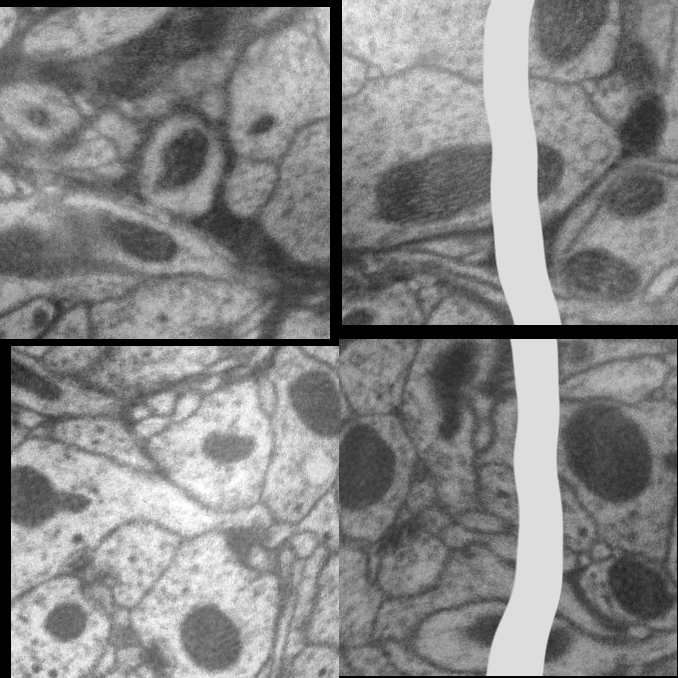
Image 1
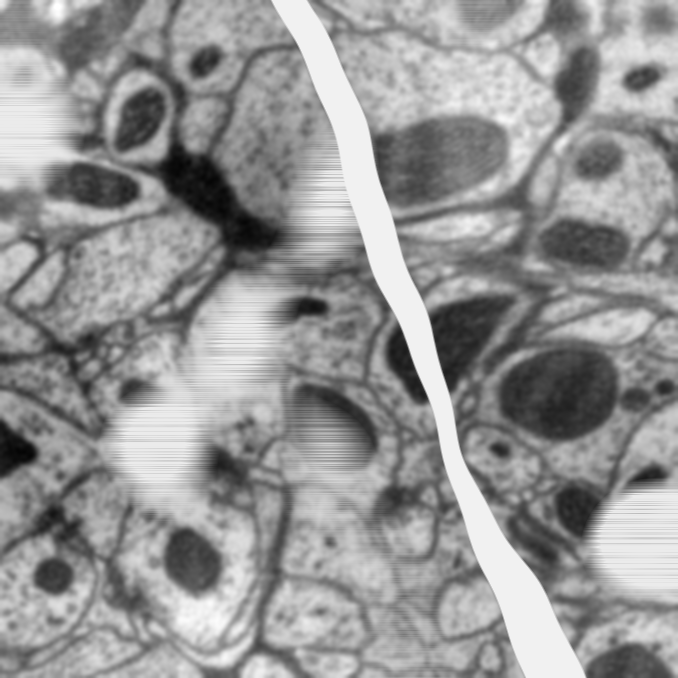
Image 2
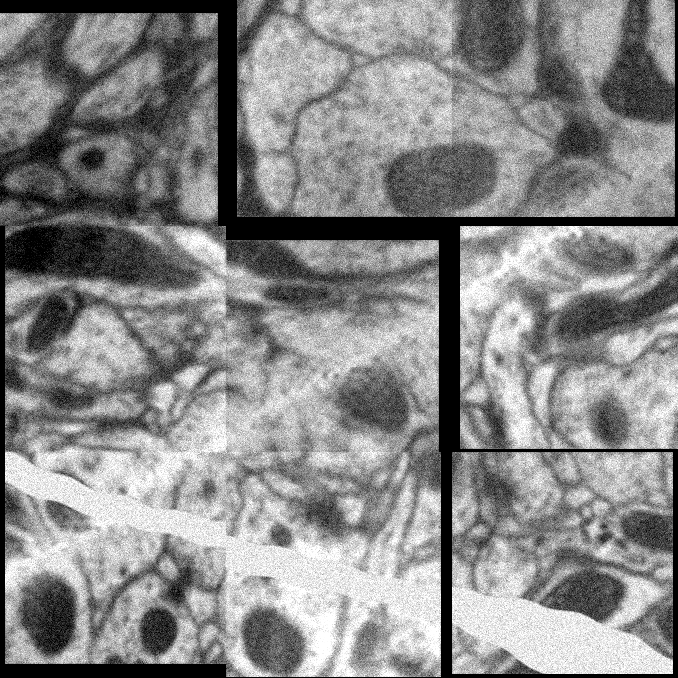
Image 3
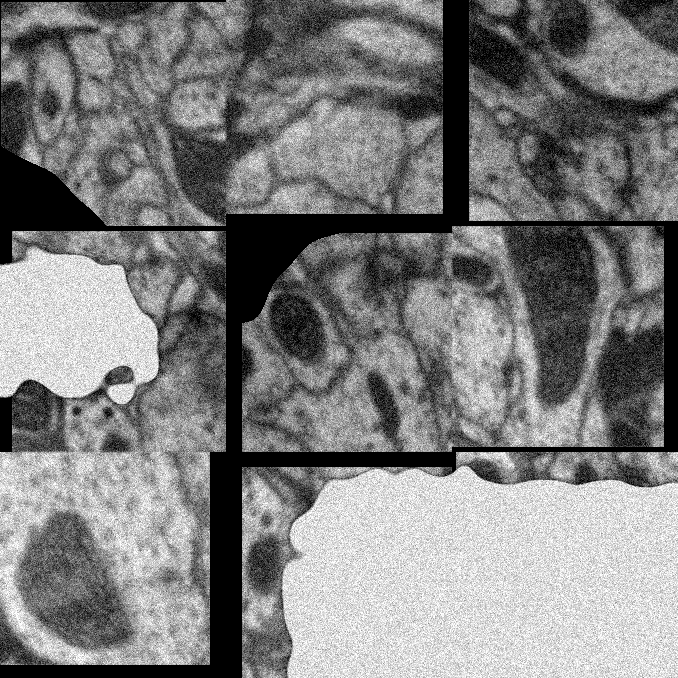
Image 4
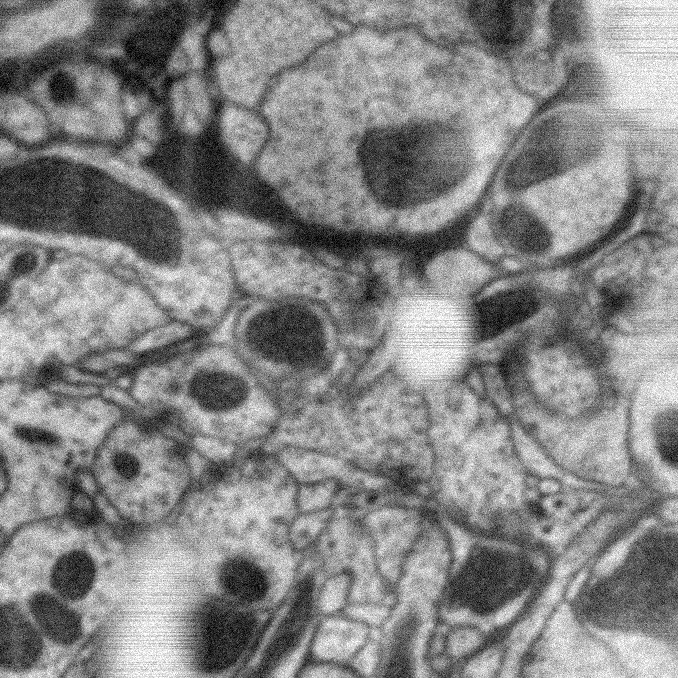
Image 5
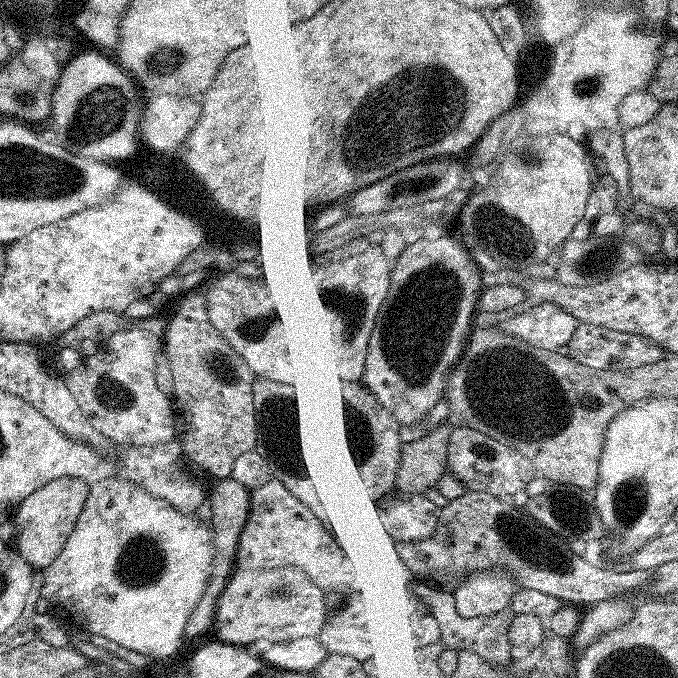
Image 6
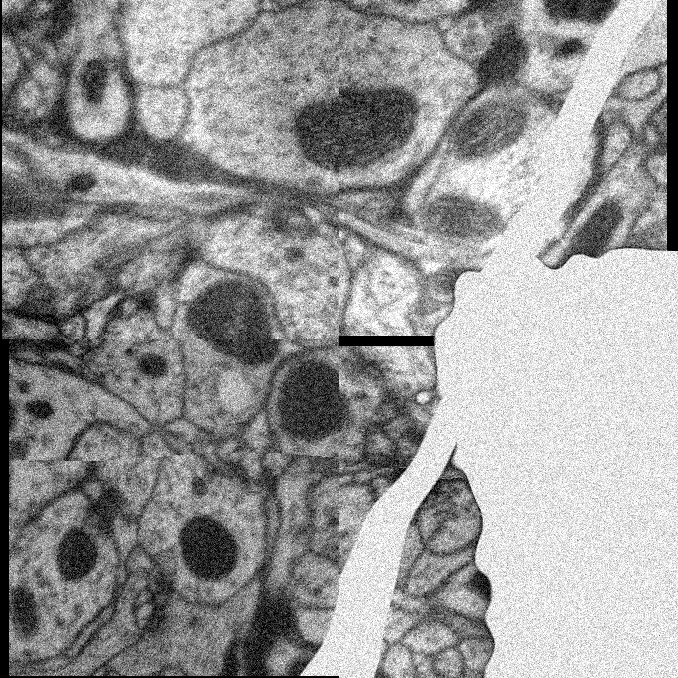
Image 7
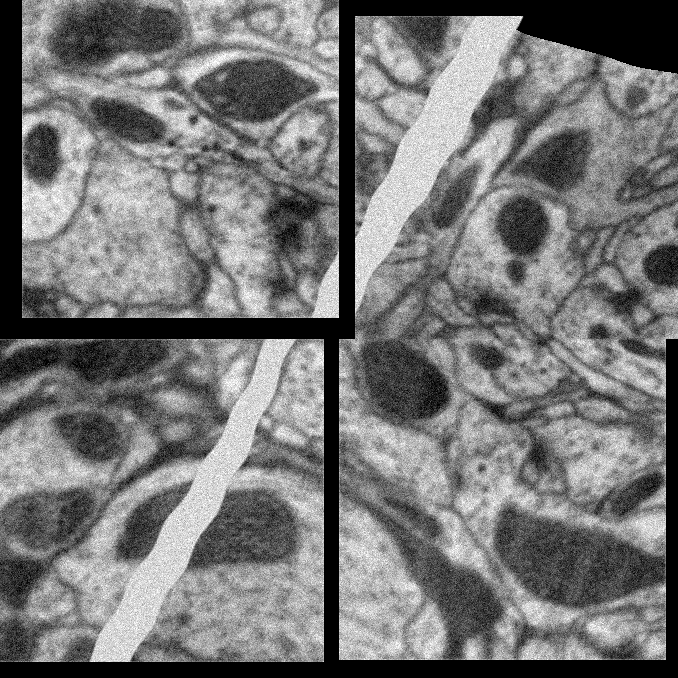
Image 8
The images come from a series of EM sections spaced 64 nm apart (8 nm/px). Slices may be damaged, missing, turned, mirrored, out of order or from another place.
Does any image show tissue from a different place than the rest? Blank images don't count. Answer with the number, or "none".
none

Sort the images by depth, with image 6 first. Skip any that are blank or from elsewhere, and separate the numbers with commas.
6, 2, 1, 7, 3, 8, 4, 5

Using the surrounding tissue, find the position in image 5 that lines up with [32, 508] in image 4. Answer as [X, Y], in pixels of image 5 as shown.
[342, 170]

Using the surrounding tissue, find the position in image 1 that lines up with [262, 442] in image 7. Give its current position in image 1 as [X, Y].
[327, 515]

